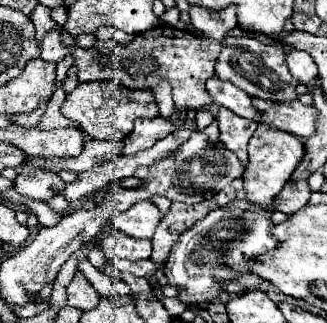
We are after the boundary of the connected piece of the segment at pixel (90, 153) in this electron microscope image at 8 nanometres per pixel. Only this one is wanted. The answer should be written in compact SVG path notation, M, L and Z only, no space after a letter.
M88 138L82 154L76 158L70 158L70 160L32 160L28 158L26 162L32 166L52 170L52 172L60 172L64 168L72 172L82 172L82 170L90 170L92 166L108 164L116 160L118 156L122 156L122 142L102 142L102 140Z

